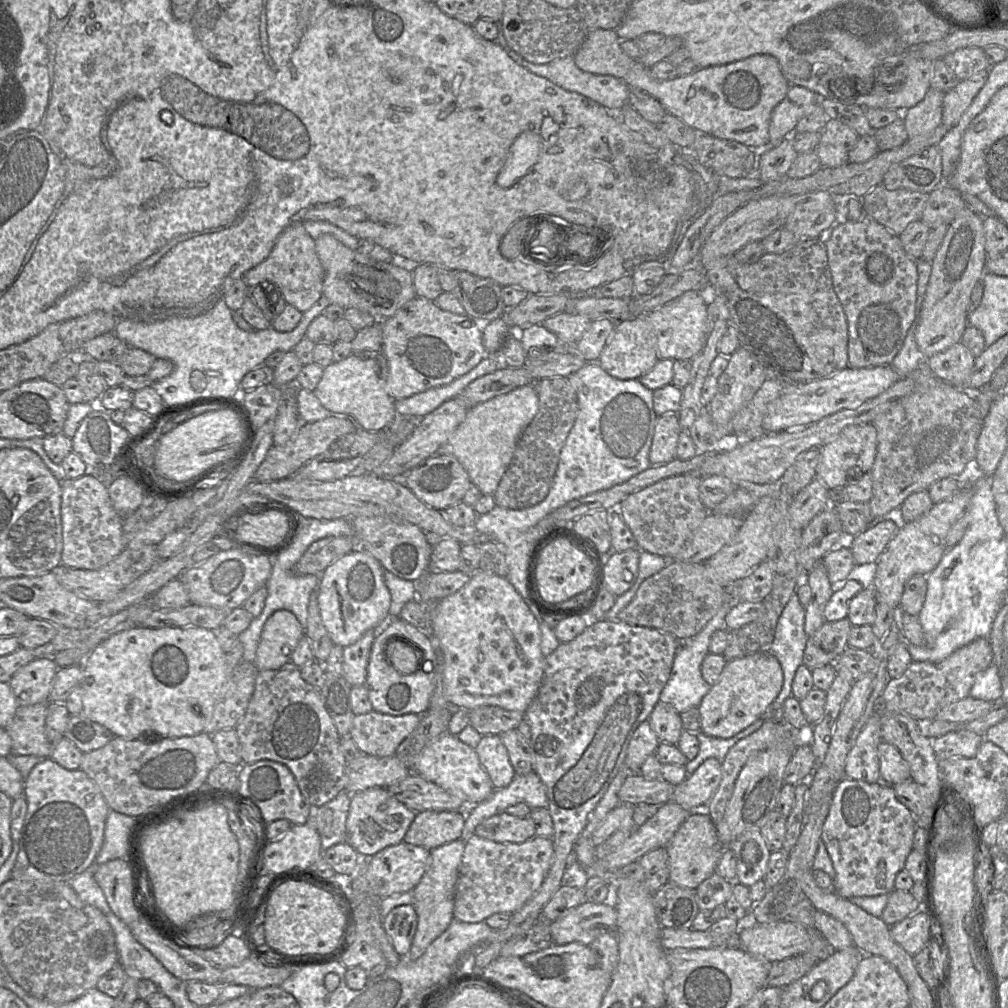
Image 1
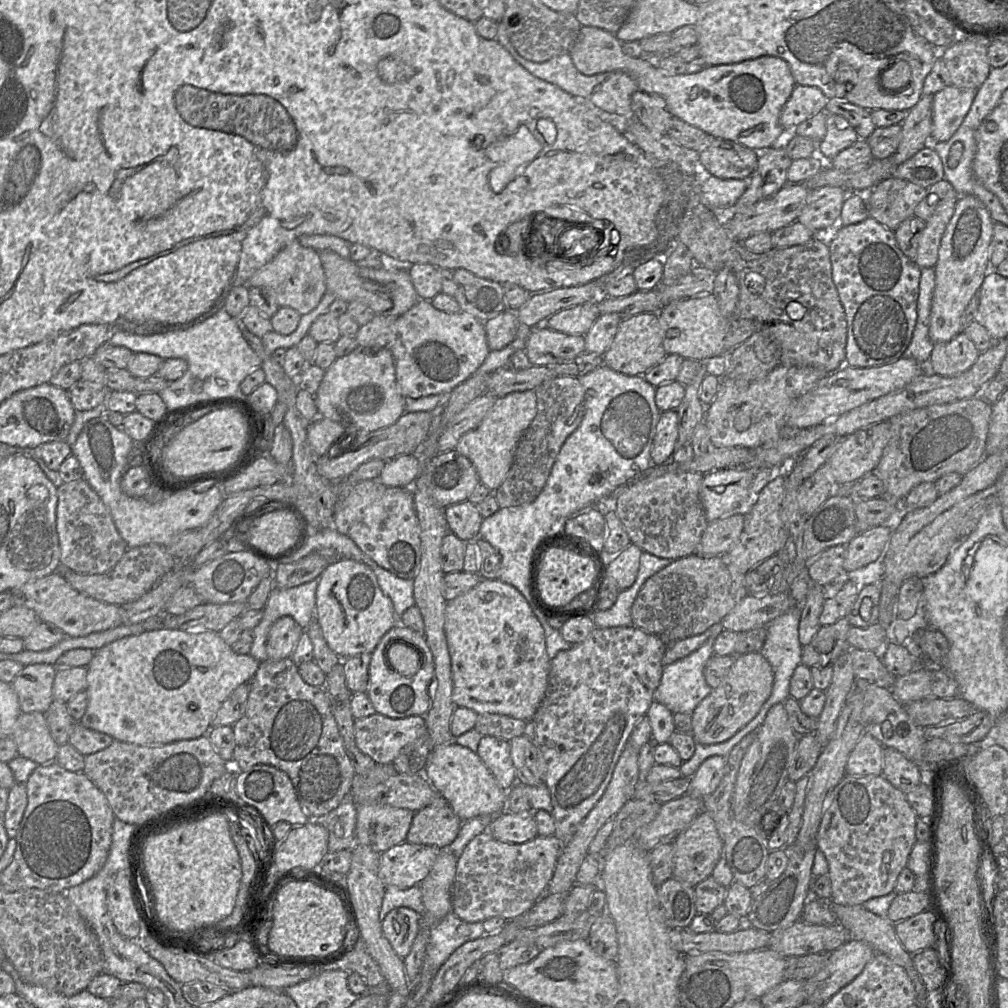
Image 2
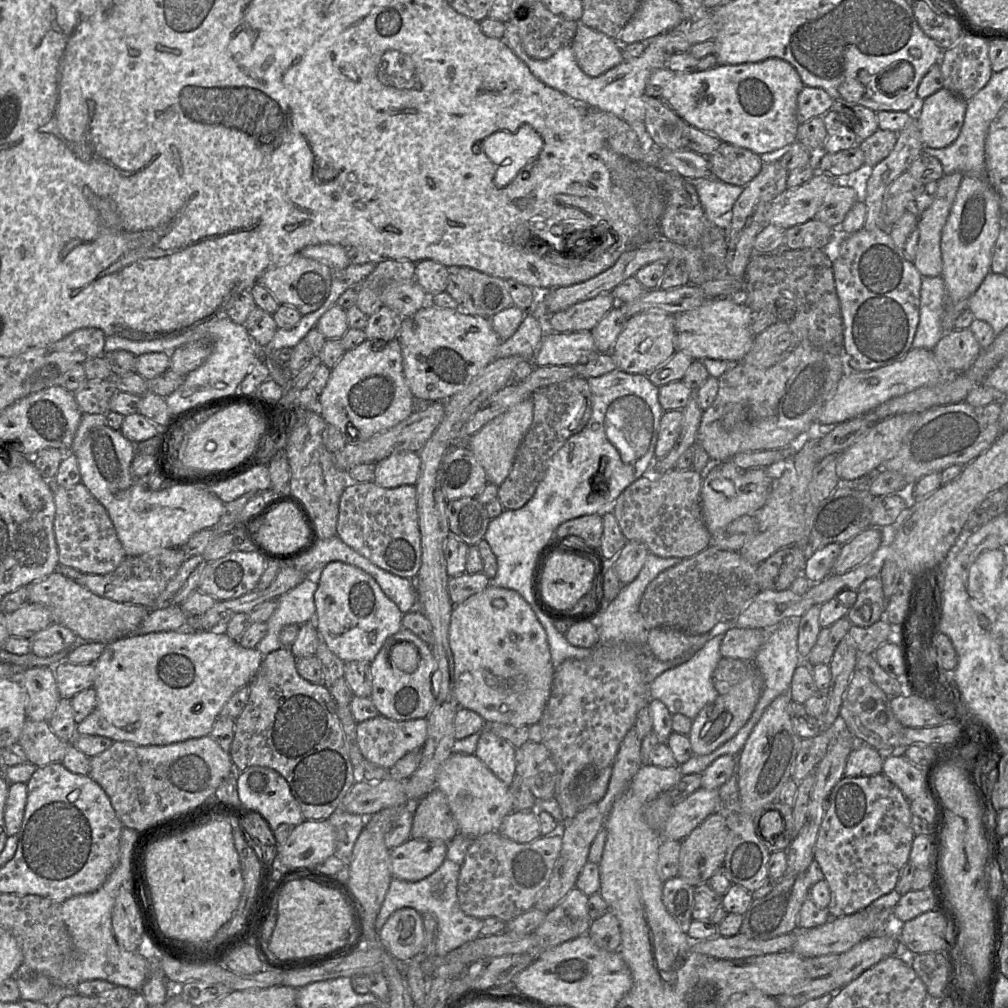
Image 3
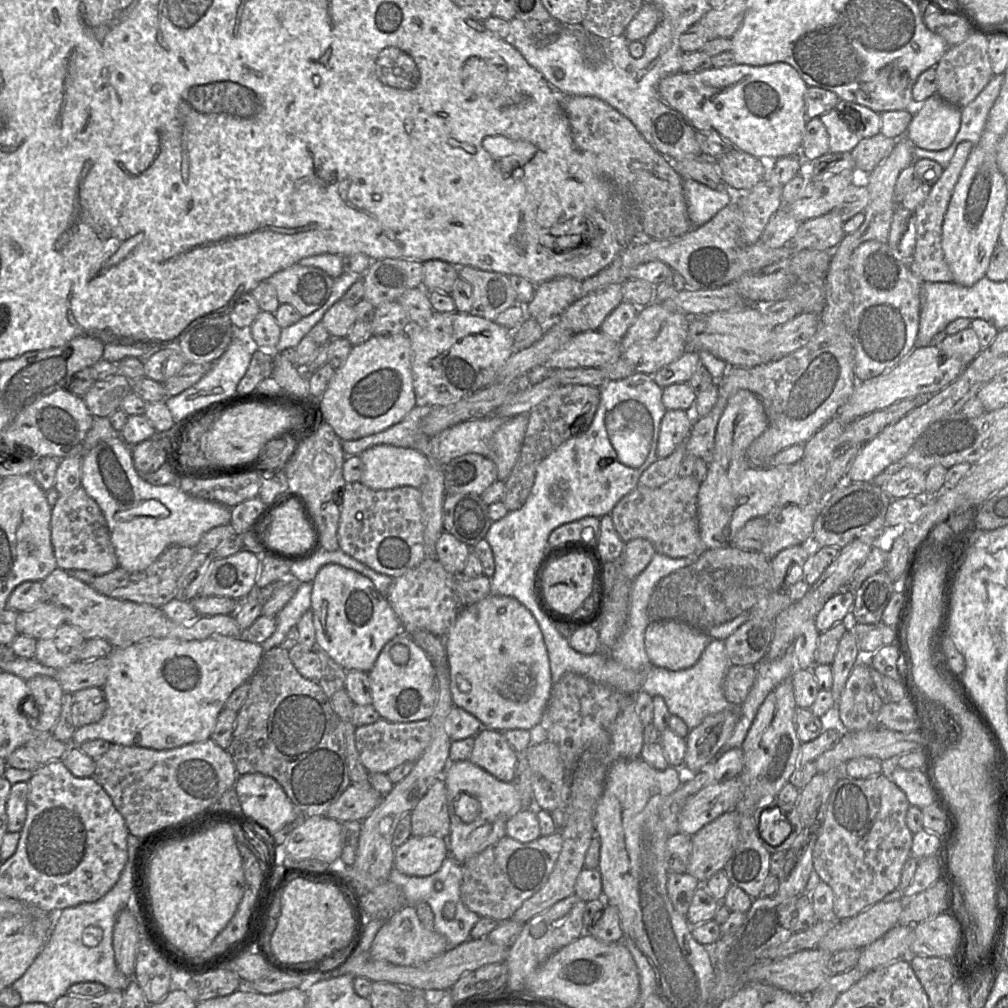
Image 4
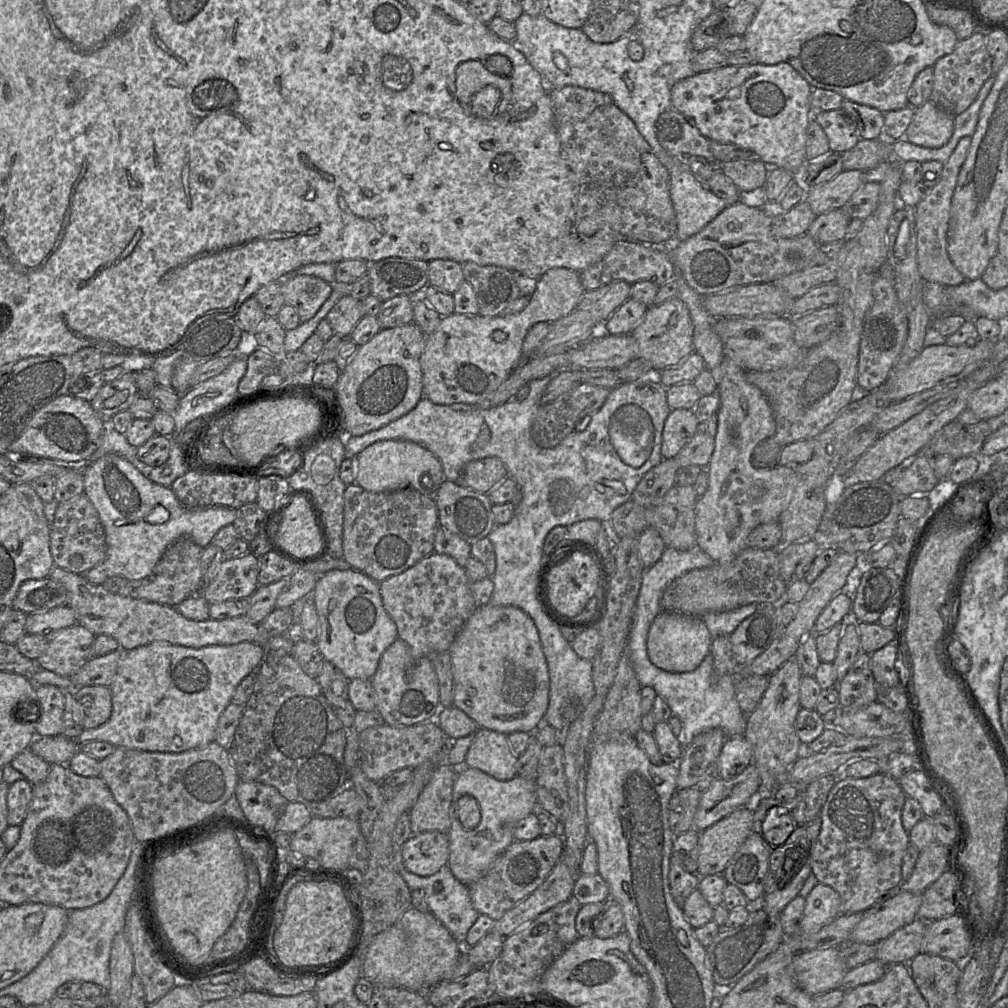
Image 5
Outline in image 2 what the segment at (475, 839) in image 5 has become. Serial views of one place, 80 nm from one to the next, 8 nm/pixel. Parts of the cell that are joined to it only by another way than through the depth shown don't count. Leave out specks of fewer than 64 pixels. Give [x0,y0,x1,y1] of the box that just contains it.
[424,739,508,821]

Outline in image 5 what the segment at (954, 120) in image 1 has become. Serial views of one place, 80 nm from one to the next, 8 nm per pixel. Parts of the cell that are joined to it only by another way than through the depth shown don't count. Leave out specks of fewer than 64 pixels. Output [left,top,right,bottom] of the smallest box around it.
[904,100,954,147]

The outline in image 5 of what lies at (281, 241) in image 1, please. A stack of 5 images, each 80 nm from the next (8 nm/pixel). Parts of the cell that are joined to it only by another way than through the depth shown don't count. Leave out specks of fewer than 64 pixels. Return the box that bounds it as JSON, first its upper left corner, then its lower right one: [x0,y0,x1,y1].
[280,274,332,323]

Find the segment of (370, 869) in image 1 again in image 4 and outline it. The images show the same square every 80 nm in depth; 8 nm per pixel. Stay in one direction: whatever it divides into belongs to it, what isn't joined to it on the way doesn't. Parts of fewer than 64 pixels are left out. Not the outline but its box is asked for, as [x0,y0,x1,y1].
[394,835,448,876]

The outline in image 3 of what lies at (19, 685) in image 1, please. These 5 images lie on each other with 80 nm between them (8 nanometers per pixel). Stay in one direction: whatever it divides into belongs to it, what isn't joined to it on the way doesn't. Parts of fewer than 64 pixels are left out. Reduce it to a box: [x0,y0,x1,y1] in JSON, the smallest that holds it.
[17,666,61,722]

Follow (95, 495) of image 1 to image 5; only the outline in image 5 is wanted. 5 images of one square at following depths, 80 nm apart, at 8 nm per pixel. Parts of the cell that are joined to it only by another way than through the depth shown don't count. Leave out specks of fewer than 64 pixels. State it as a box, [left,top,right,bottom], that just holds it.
[50,493,105,575]

